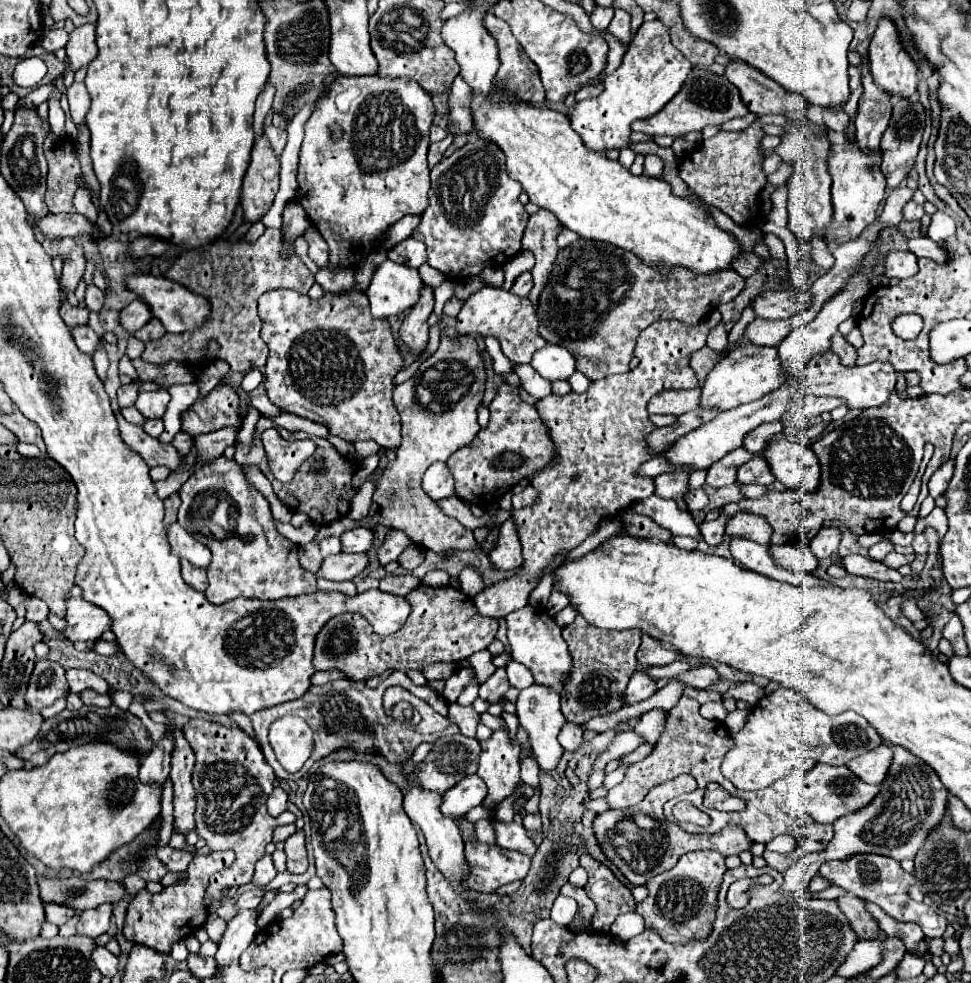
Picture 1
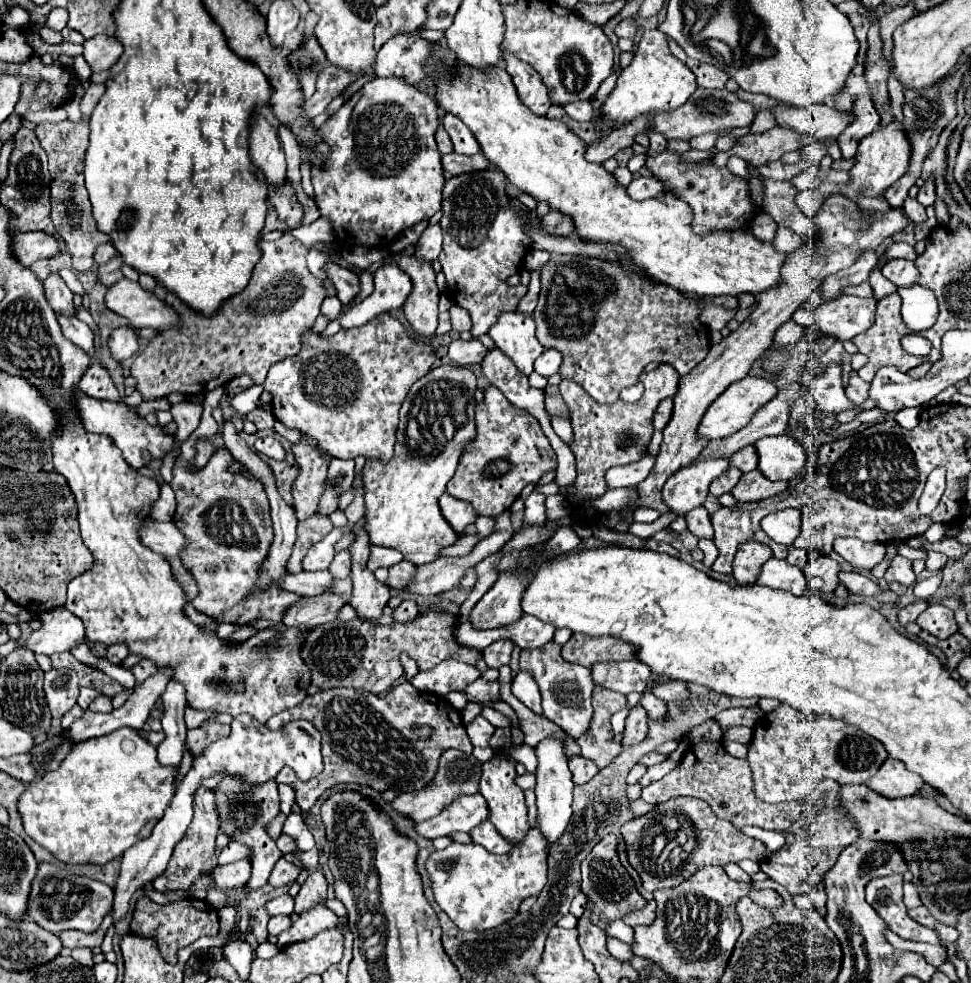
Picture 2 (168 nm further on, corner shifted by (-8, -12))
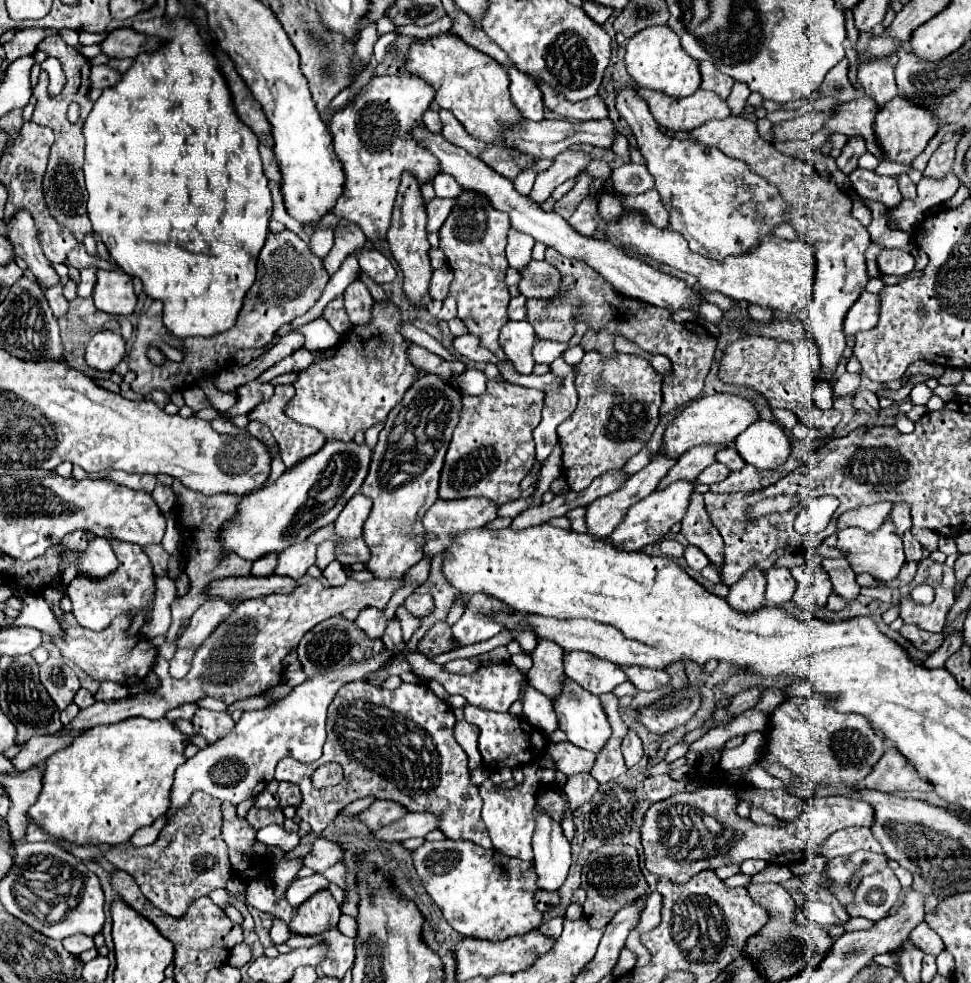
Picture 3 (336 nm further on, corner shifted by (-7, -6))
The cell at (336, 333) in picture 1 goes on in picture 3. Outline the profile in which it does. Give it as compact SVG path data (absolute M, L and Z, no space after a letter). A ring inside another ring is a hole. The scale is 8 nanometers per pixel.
M392 302L374 304L370 328L352 328L336 348L334 358L324 360L320 352L314 352L316 360L294 382L296 394L284 406L284 414L298 424L320 430L326 438L338 440L354 440L356 432L366 432L372 424L384 422L420 374L408 362L408 340L400 336L398 322L400 310Z

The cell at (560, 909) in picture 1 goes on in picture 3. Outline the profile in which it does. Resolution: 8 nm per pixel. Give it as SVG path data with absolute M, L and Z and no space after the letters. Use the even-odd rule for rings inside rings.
M556 916L556 918L548 920L548 922L544 922L538 930L540 930L544 936L548 936L548 938L560 938L560 934L562 934L562 924L564 924L564 918L562 918L562 916Z

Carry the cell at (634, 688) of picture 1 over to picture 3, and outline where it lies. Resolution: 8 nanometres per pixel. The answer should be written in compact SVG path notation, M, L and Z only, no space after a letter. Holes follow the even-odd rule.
M628 730L628 734L624 736L624 740L622 740L622 754L624 754L624 760L626 760L626 768L632 768L632 766L636 766L642 760L642 756L644 756L642 742L636 736L634 730Z

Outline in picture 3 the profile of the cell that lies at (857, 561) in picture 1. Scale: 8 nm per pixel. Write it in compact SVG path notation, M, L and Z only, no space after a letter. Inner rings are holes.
M834 558L834 560L822 560L820 564L826 574L830 576L834 594L842 596L844 600L854 600L860 592L860 586L856 582L854 572L850 572L850 566L846 564L846 558Z

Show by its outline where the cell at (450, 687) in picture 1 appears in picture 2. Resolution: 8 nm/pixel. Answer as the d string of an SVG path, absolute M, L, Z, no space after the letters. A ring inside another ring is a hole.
M453 690L453 692L449 692L445 698L447 698L449 704L451 704L453 708L457 708L457 710L461 710L461 708L467 704L467 694L465 694L463 690Z

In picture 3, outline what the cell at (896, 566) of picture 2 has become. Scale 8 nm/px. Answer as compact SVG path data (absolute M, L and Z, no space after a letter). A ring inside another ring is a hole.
M890 518L884 520L884 524L874 530L874 532L866 532L862 528L844 528L838 532L838 542L836 548L844 552L850 568L854 570L854 574L870 574L876 580L888 582L894 580L902 568L904 560L904 550L902 550L902 538L896 534L896 528L892 524Z

